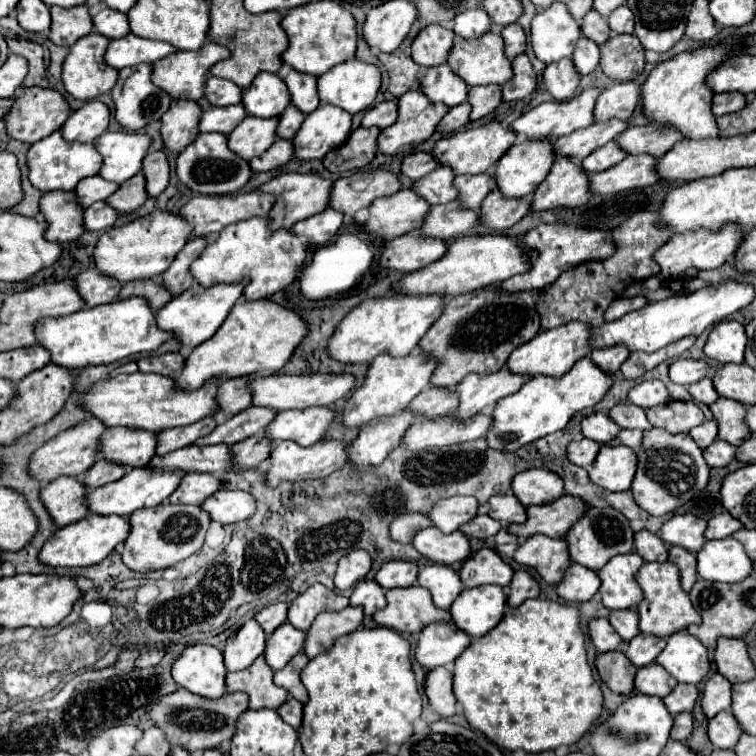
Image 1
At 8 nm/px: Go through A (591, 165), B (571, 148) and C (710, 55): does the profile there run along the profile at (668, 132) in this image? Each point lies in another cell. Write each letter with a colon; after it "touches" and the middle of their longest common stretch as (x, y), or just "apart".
A: touches (621, 146)
B: touches (622, 131)
C: touches (671, 125)

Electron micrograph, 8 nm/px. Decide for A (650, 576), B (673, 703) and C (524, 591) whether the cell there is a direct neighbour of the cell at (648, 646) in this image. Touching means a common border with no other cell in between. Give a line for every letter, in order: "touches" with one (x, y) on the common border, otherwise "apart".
A: touches (652, 635)
B: apart
C: apart

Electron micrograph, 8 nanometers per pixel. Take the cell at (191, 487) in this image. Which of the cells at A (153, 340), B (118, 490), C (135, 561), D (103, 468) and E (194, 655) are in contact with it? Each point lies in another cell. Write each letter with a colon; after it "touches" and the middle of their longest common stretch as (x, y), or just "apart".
A: apart
B: touches (177, 486)
C: touches (183, 503)
D: apart
E: apart

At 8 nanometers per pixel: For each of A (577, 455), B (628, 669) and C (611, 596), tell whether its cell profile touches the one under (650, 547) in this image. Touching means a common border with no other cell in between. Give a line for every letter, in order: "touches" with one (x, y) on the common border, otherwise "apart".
A: apart
B: apart
C: touches (640, 556)

